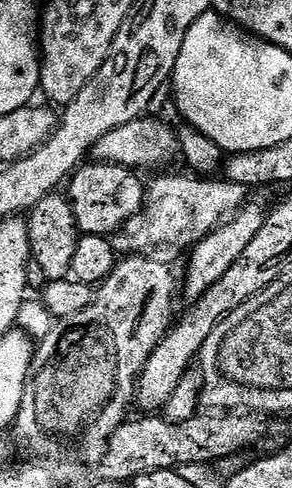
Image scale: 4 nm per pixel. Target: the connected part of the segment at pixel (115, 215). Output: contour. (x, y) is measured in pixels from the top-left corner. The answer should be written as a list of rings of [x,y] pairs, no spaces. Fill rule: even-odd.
[[[92,161],[91,166],[87,165],[80,165],[76,169],[65,190],[73,208],[73,216],[79,225],[80,235],[114,235],[131,217],[142,210],[145,182],[138,178],[140,175],[130,166],[116,166],[113,162],[97,161]]]

